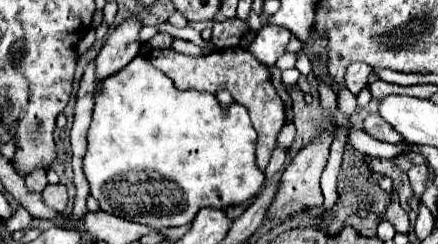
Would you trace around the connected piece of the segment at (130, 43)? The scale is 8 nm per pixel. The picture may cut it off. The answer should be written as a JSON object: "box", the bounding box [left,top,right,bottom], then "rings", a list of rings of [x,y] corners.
{"box":[93,18,141,96],"rings":[[[131,18],[125,20],[105,42],[105,46],[101,48],[97,60],[95,60],[95,92],[93,96],[99,94],[99,86],[103,84],[105,78],[109,78],[111,74],[117,74],[119,70],[123,70],[139,52],[141,42],[139,42],[139,30],[141,30],[141,22]]]}

